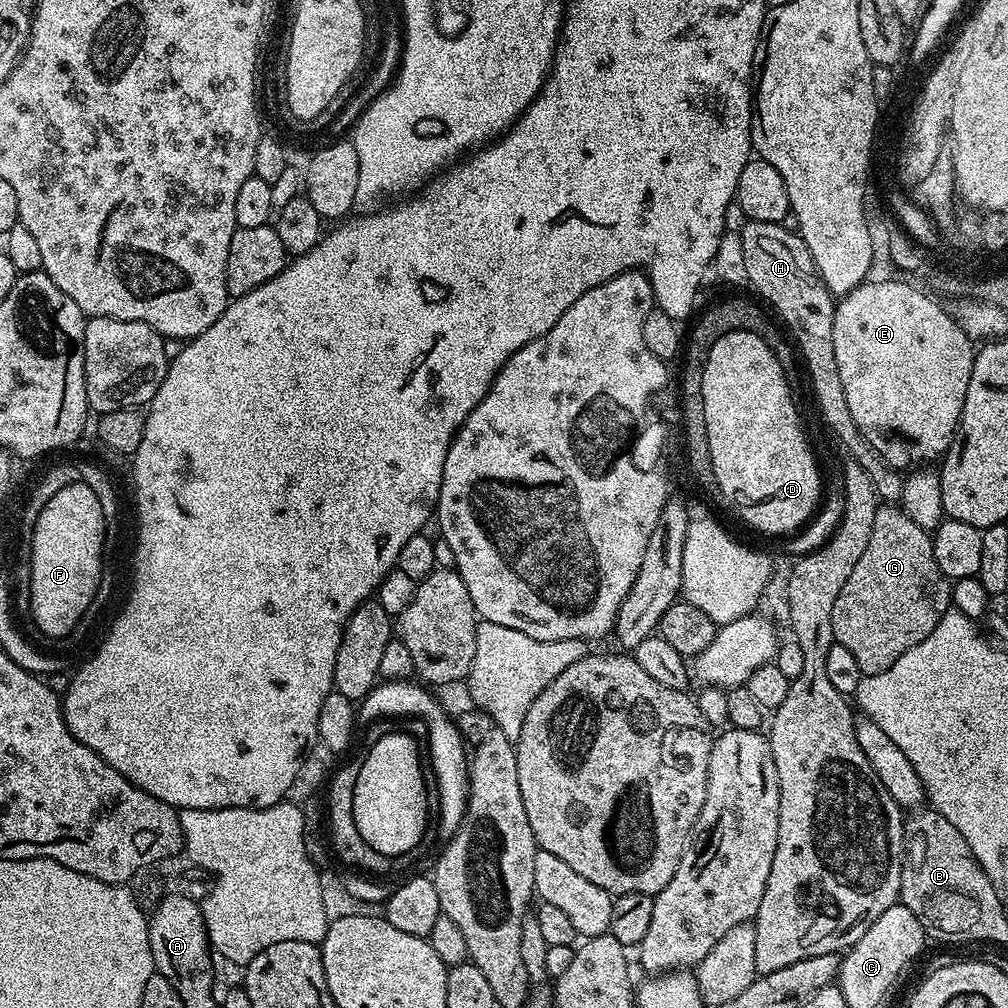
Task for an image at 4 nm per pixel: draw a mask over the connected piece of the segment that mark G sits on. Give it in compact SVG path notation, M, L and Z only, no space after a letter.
M881 503L874 514L870 542L862 558L858 558L854 570L850 570L846 586L842 586L842 590L838 590L838 598L834 598L832 634L835 643L850 650L850 655L858 661L858 670L862 670L864 677L882 674L890 670L890 666L894 666L894 662L898 662L906 650L918 646L922 638L930 638L930 630L938 626L940 619L951 608L952 586L948 576L938 570L929 529L918 526L918 522L912 521L903 508Z

